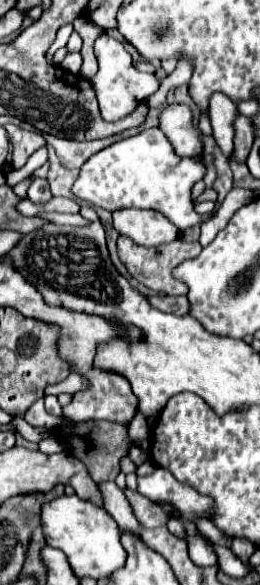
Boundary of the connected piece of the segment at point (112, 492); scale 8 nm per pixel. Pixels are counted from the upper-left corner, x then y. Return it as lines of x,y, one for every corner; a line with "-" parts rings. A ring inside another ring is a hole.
113,481
99,483
99,491
101,491
101,497
103,497
103,507
105,507
105,511
117,521
117,525
119,525
123,531
139,533
139,531
141,531
141,525
139,525
139,521
135,519
133,509
131,509
131,503
129,503
129,499
125,497
125,493
123,493

